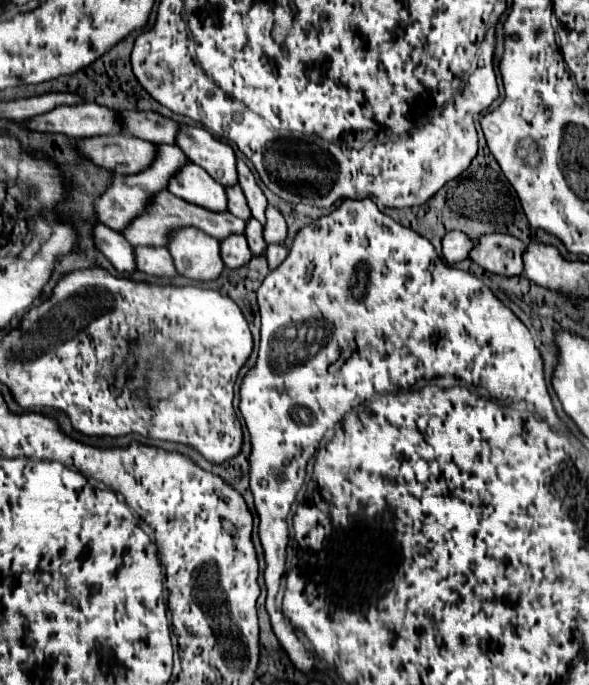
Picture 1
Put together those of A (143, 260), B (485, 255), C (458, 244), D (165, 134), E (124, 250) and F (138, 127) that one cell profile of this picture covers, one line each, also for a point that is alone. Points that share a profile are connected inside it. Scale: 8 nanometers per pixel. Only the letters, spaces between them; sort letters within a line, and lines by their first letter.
A
B
C
D F
E

